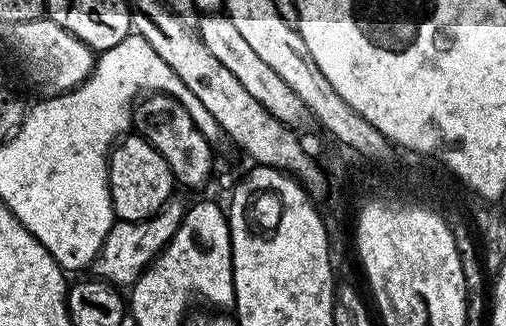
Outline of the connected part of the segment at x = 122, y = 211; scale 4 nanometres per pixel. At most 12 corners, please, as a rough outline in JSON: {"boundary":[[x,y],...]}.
{"boundary":[[126,135],[108,157],[117,220],[155,216],[174,195],[163,154]]}

